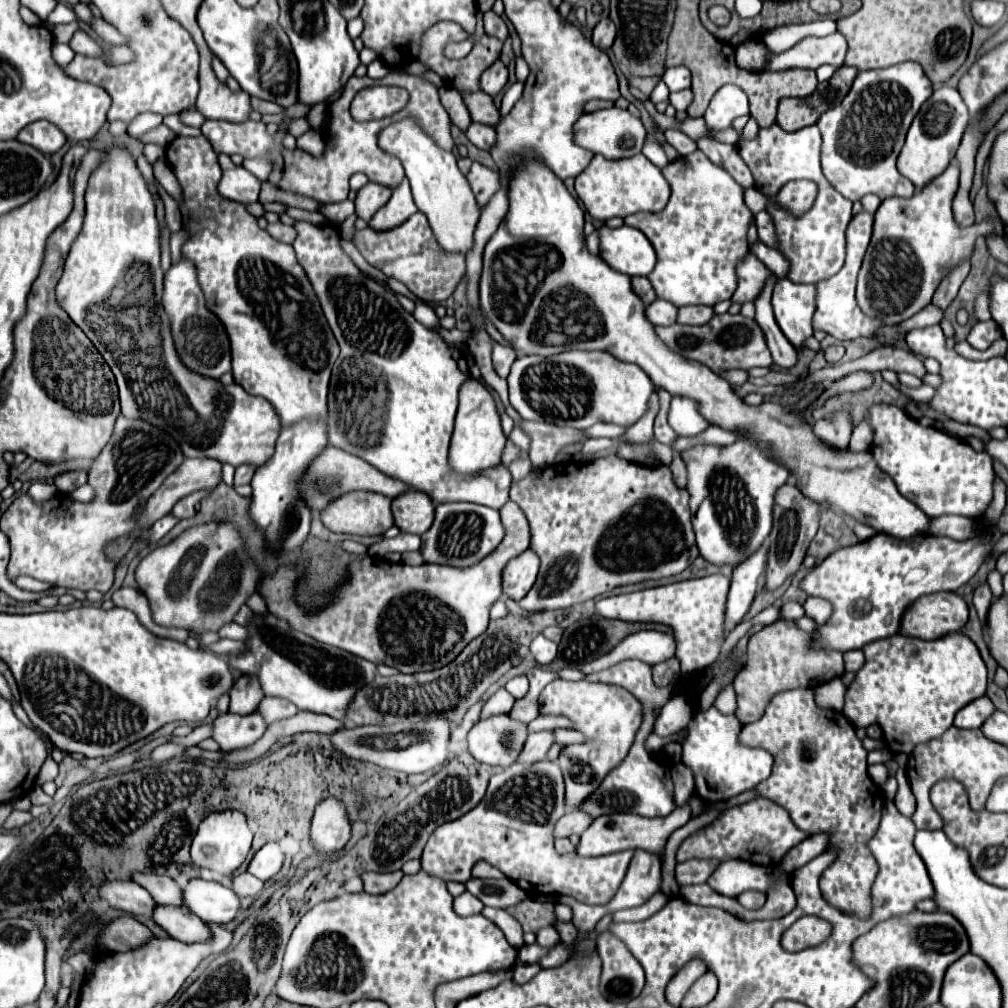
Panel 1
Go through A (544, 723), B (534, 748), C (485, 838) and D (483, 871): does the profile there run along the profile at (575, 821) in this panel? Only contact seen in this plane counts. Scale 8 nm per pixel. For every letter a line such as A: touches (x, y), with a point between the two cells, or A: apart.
A: apart
B: apart
C: touches (556, 823)
D: apart

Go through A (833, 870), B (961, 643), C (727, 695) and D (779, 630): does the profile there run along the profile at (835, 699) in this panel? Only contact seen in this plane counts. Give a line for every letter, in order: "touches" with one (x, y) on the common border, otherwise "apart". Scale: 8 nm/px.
A: touches (815, 700)
B: touches (844, 700)
C: apart
D: touches (826, 681)

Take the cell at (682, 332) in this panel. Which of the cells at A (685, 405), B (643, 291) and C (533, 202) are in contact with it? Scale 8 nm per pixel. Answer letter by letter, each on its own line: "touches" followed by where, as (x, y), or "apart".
A: apart
B: apart
C: touches (682, 355)

